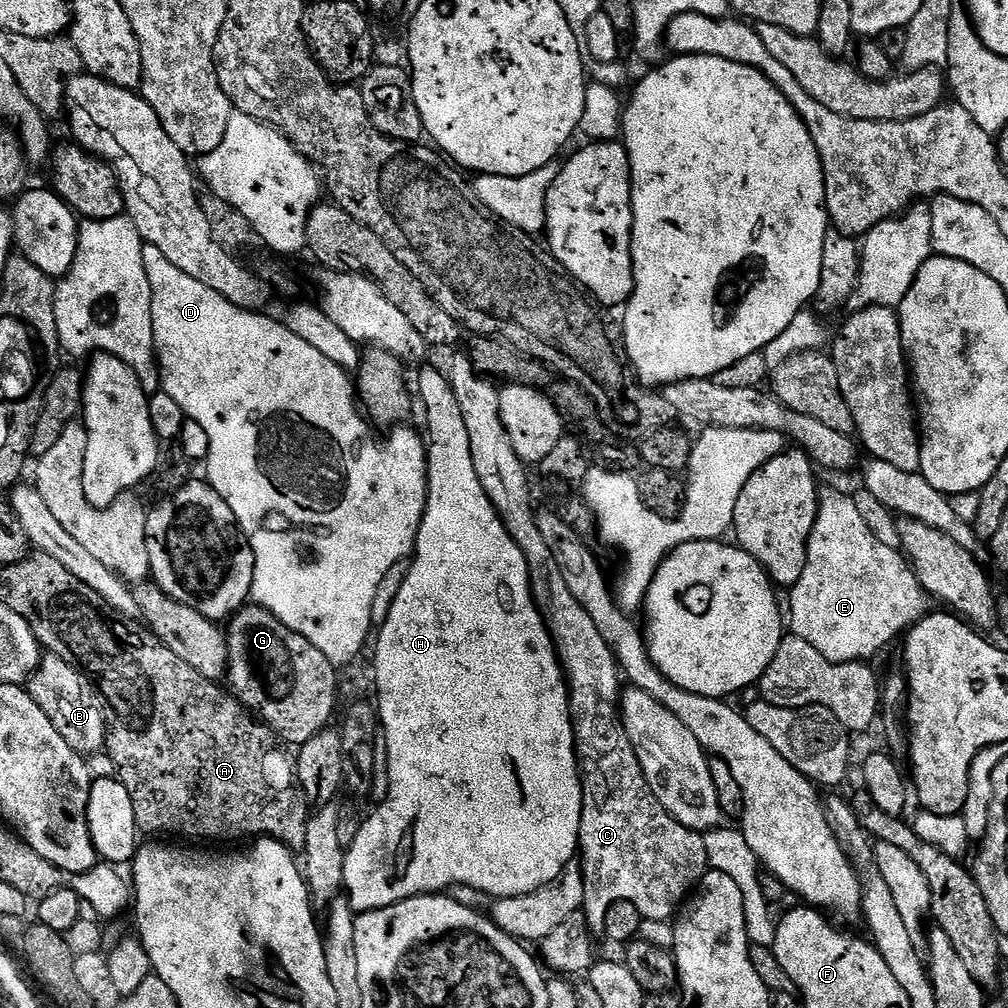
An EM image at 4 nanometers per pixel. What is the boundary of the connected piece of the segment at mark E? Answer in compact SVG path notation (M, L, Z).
M826 487L820 493L820 509L814 530L808 536L806 570L802 570L802 578L798 578L798 582L790 589L790 596L791 631L798 638L810 642L810 646L814 646L814 650L818 650L818 654L822 654L822 658L831 664L871 661L871 656L878 655L896 635L899 637L930 612L930 597L918 582L904 553L878 542L878 538L870 534L870 526L862 522L862 514L858 514L853 497Z

